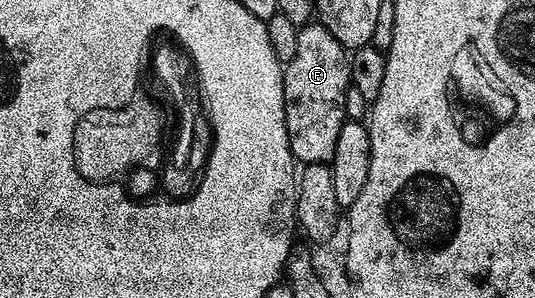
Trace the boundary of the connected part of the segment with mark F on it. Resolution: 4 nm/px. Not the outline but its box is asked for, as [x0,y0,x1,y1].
[283,23,351,166]

